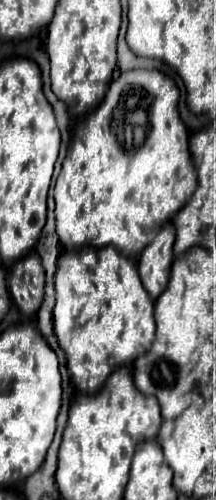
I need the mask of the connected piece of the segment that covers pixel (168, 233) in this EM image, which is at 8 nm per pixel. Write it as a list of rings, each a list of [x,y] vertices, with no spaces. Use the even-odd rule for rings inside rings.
[[[171,224],[163,226],[157,238],[143,250],[137,260],[137,270],[141,282],[153,300],[167,288],[169,272],[173,264],[173,242],[175,242],[175,228]]]

